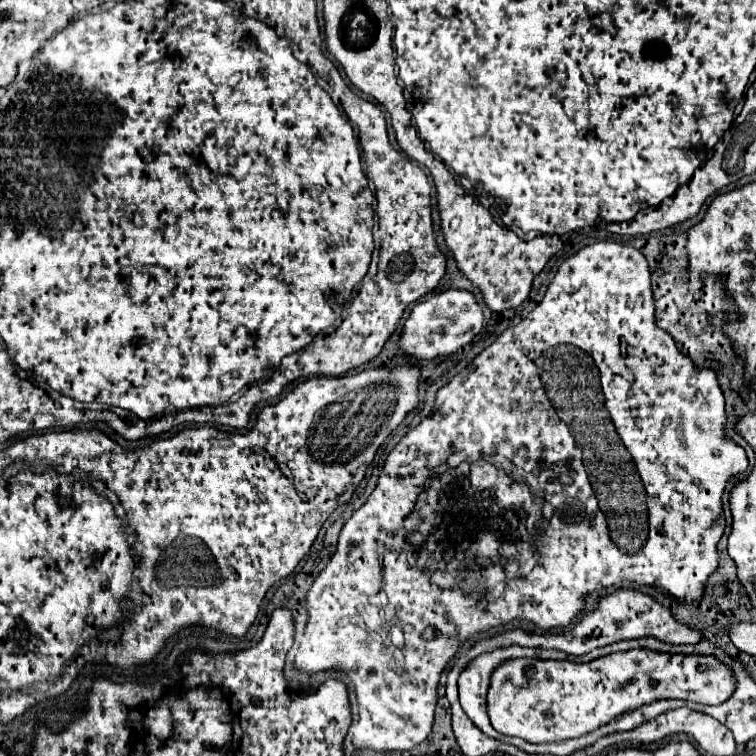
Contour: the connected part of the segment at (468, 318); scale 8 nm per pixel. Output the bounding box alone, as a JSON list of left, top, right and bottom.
[399,290,483,360]

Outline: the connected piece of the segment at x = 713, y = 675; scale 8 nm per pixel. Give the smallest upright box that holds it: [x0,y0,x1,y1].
[487,648,735,742]

